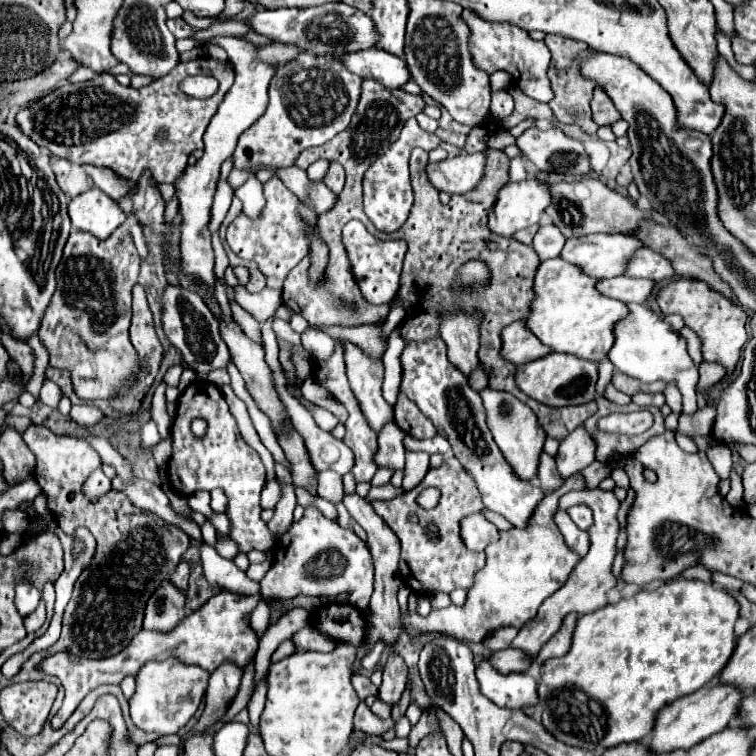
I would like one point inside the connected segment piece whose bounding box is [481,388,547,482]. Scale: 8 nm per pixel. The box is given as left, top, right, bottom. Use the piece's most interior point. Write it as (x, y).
(515, 429)

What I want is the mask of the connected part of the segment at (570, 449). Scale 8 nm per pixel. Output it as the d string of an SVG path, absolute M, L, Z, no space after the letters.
M579 426L565 440L561 440L559 454L555 456L557 470L563 478L575 474L577 470L595 462L595 442L589 438L589 432Z

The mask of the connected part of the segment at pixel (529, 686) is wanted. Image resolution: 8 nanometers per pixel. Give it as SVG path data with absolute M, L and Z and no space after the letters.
M489 656L479 660L475 668L475 676L479 682L479 690L491 702L503 708L517 708L537 704L537 682L531 674L513 672L501 674L489 662Z

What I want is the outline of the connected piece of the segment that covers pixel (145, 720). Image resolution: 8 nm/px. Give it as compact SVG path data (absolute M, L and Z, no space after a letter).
M177 660L147 662L137 674L137 690L129 702L131 720L143 732L177 734L201 704L209 672L201 666L185 666Z

